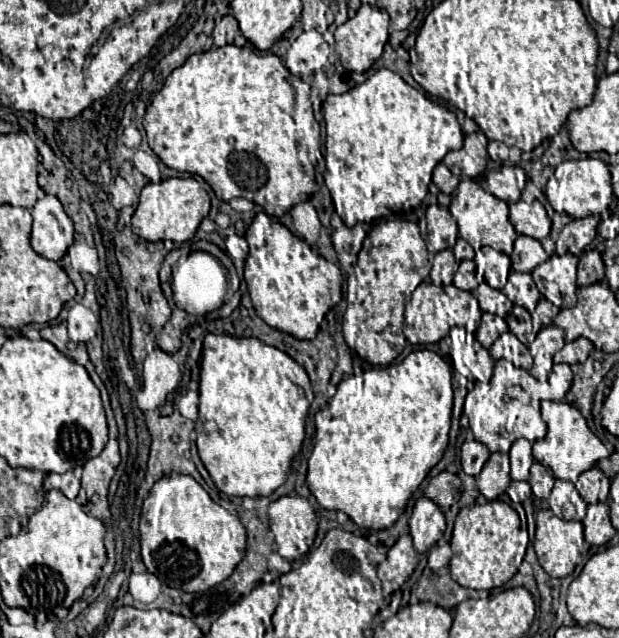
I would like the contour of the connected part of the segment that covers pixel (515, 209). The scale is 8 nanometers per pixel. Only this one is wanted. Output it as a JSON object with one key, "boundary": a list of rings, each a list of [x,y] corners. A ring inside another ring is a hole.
{"boundary":[[[522,199],[510,205],[510,221],[516,227],[518,235],[528,235],[534,239],[548,237],[552,225],[542,203],[526,203]]]}

